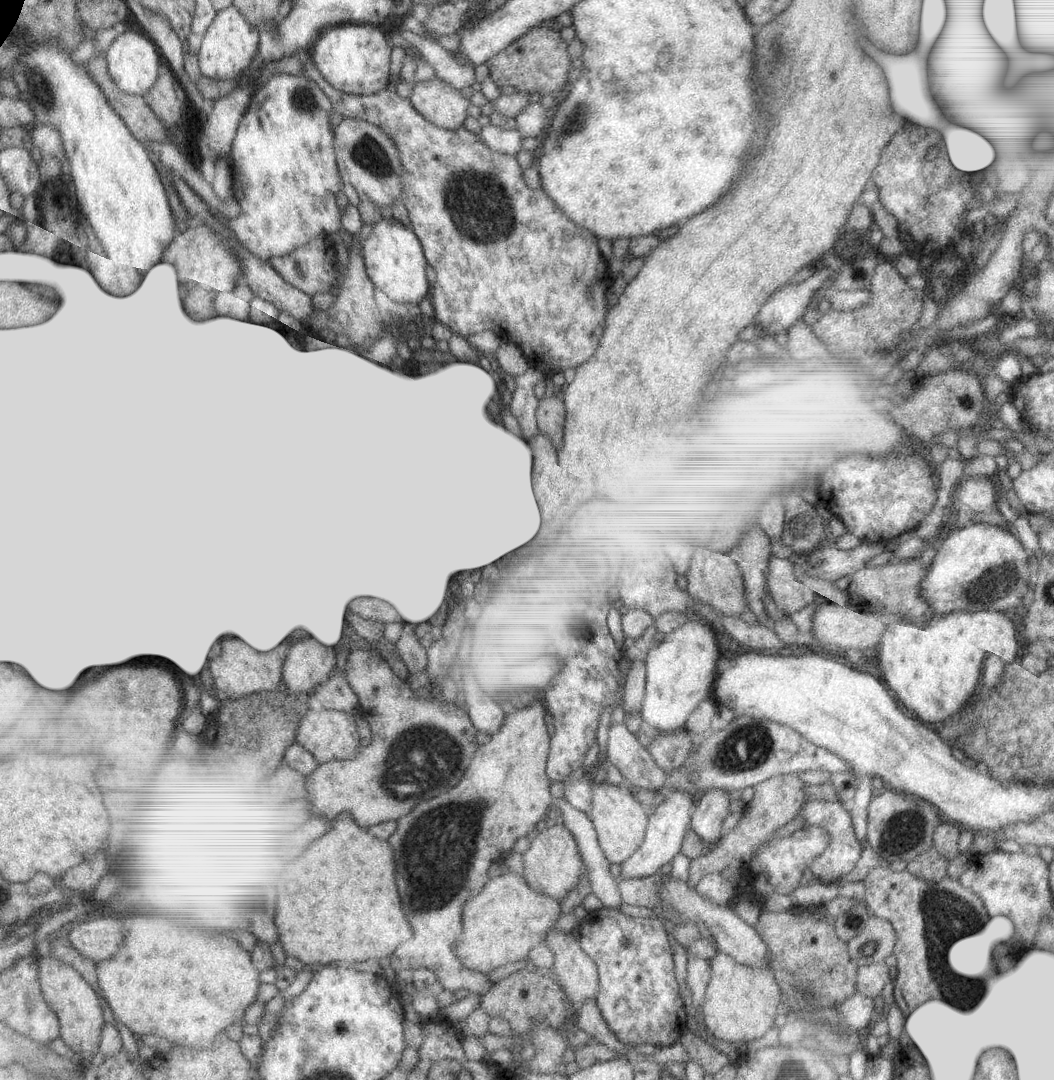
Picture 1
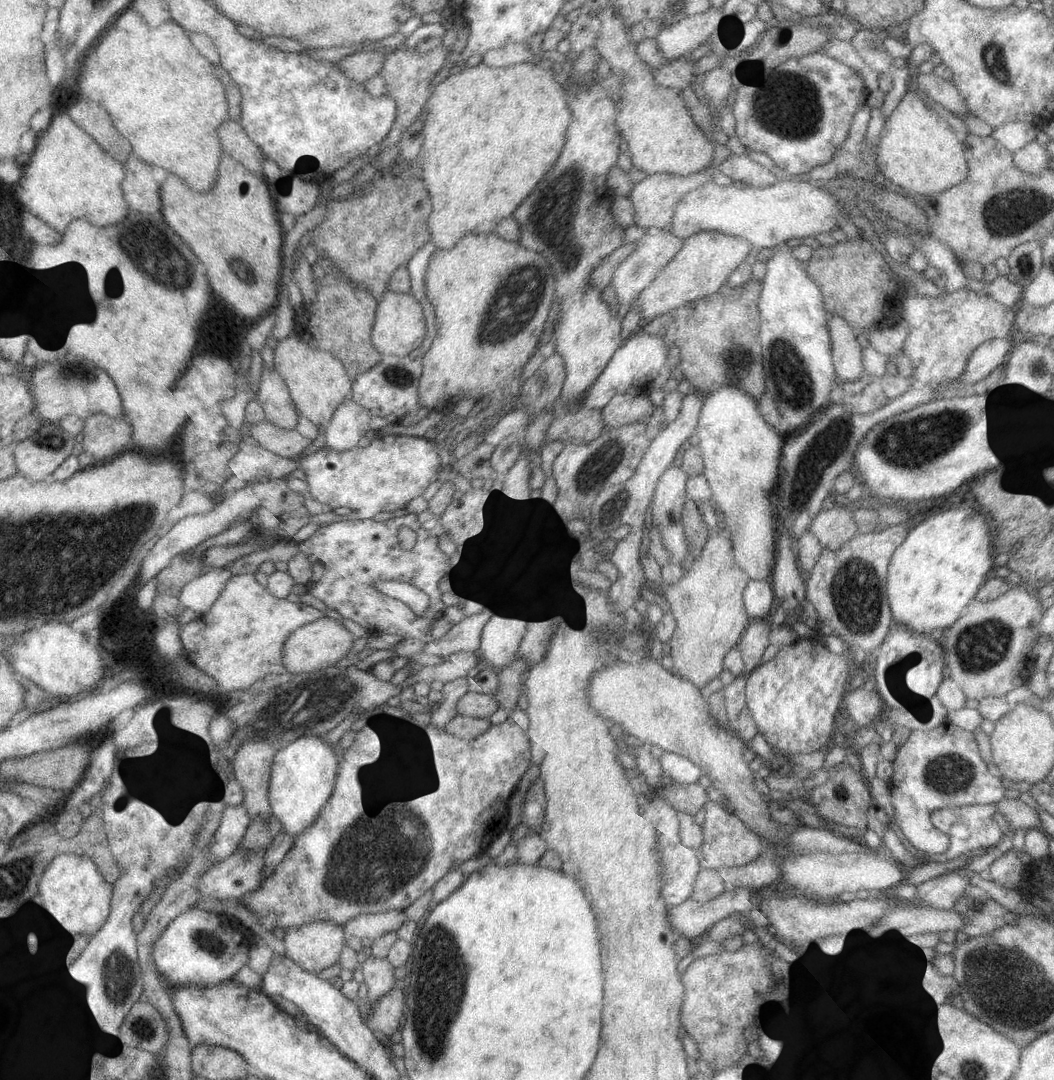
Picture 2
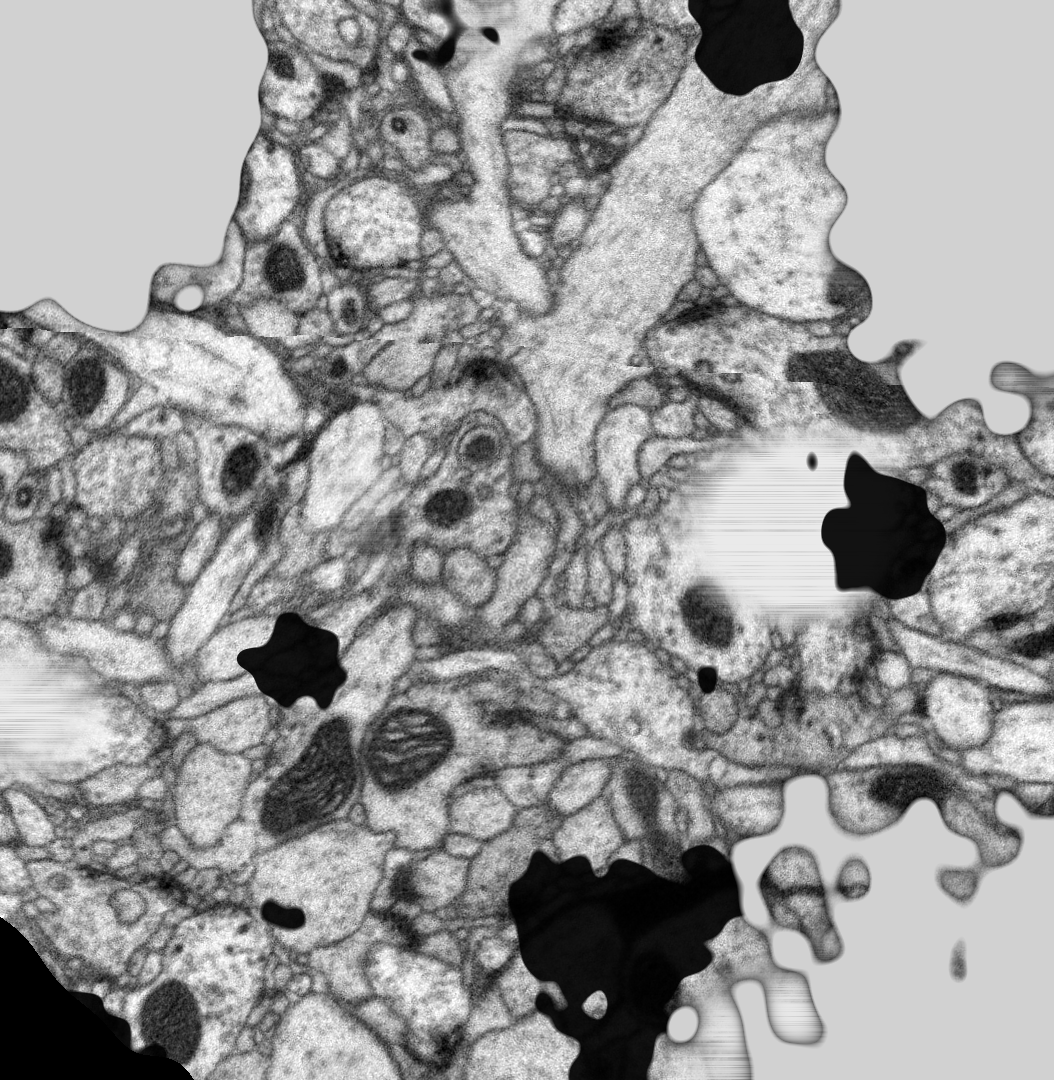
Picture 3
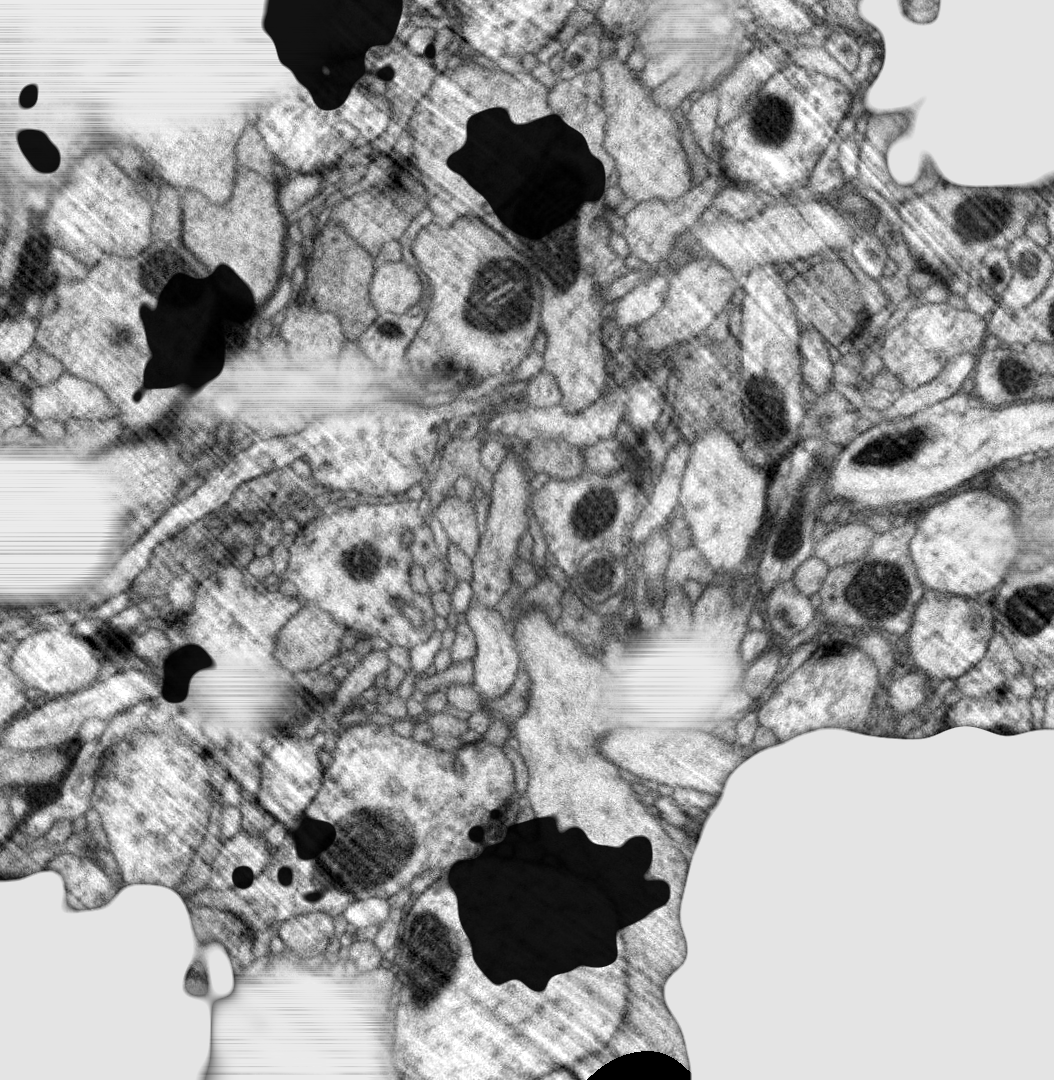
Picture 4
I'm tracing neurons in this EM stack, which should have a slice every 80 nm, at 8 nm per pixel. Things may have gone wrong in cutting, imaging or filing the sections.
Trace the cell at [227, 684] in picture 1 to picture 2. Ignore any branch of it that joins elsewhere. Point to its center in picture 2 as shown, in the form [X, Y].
[314, 379]

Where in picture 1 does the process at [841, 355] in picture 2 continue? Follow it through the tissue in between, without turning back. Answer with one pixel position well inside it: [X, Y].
[710, 810]

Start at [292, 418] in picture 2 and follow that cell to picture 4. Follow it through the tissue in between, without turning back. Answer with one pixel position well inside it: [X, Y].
[273, 351]

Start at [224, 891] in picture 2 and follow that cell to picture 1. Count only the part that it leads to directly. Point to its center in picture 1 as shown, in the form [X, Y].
[366, 158]

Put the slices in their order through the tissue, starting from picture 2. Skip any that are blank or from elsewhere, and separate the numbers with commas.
2, 4, 3, 1

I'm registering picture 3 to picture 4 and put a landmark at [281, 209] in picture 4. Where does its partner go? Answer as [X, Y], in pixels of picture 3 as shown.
[512, 952]

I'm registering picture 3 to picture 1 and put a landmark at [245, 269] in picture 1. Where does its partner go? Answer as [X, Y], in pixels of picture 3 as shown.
[931, 656]

